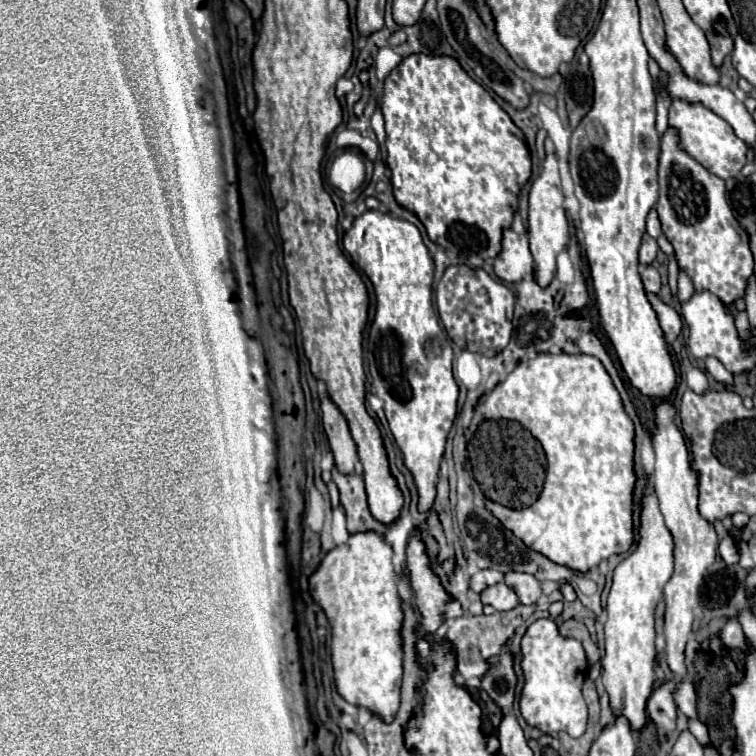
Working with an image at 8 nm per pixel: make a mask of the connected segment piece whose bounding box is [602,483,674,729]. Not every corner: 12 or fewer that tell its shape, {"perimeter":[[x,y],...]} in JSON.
{"perimeter":[[648,483],[606,605],[602,683],[642,729],[674,539]]}

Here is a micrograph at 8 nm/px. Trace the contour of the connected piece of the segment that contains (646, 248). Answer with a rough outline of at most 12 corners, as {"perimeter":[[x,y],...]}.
{"perimeter":[[644,235],[640,263],[650,265],[658,253],[656,239]]}

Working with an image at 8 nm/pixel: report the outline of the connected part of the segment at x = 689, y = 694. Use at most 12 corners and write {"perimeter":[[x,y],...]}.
{"perimeter":[[680,681],[676,705],[688,721],[698,719],[696,693],[690,681]]}

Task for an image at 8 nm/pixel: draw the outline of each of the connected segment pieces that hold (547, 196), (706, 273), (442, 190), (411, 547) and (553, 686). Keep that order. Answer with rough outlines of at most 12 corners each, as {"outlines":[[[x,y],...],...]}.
{"outlines":[[[544,143],[528,195],[536,281],[546,287],[568,243],[558,155]],[[660,141],[662,233],[694,291],[738,315],[748,233],[725,182]],[[454,57],[384,81],[396,201],[454,253],[500,253],[520,129]],[[408,543],[406,567],[422,615],[420,633],[462,615],[428,571],[424,543]],[[538,619],[522,639],[520,711],[548,735],[584,735],[580,641]]]}

